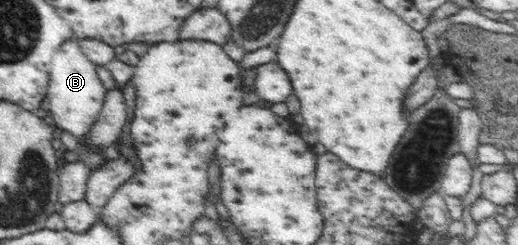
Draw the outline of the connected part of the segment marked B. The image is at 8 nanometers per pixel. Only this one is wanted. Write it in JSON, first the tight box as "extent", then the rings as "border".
{"extent":[47,38,108,171],"border":[[[76,38],[65,40],[54,52],[49,71],[47,86],[48,102],[50,102],[49,120],[58,126],[58,130],[72,133],[78,138],[78,160],[95,171],[103,167],[108,161],[104,158],[103,150],[91,150],[85,146],[85,136],[89,128],[96,122],[103,107],[107,89],[96,73],[94,64],[80,49]]]}

